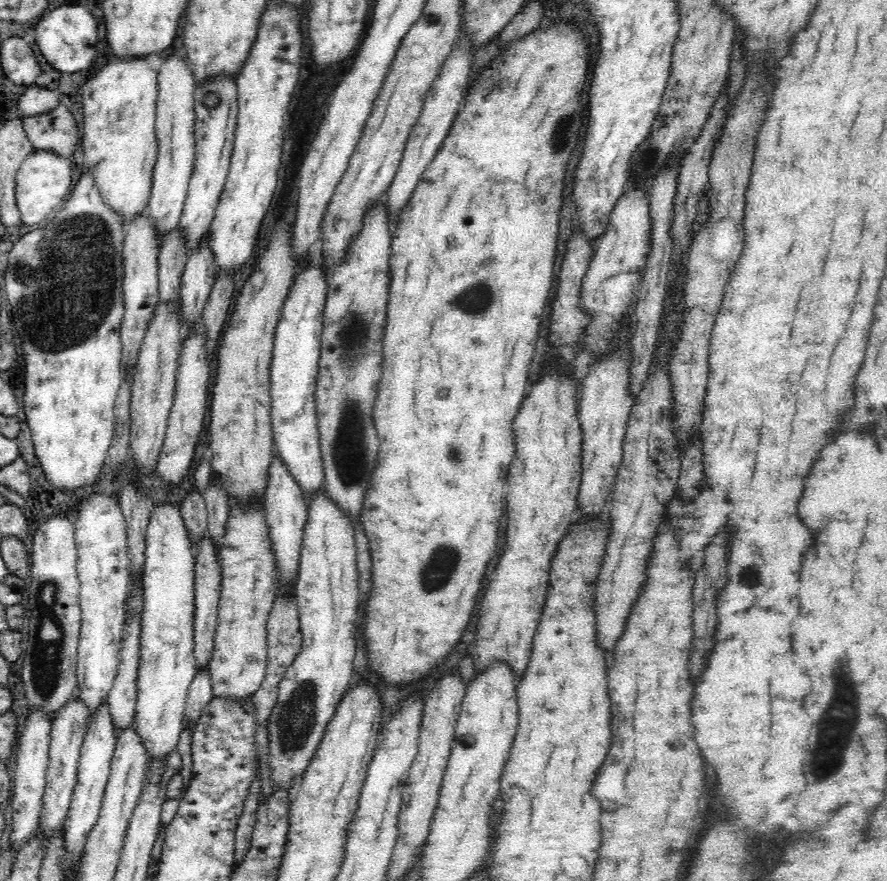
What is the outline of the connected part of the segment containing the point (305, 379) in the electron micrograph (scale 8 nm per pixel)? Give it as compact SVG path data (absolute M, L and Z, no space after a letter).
M309 257L308 269L297 274L297 280L294 280L289 293L286 294L275 332L270 374L274 451L286 465L307 504L312 503L312 498L320 492L325 481L319 445L315 386L321 353L321 330L327 299L327 280L323 264L320 262L316 264Z

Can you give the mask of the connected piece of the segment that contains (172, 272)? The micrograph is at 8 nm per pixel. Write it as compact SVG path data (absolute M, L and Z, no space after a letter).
M178 225L164 238L158 255L159 302L176 302L181 298L181 279L187 257L184 256L183 241L179 238Z

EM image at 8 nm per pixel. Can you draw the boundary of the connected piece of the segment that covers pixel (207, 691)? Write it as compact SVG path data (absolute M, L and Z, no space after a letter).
M202 668L201 672L195 675L191 686L186 694L185 704L185 724L189 724L190 730L196 728L206 704L210 704L212 698L213 687L212 681L210 681L210 670Z

